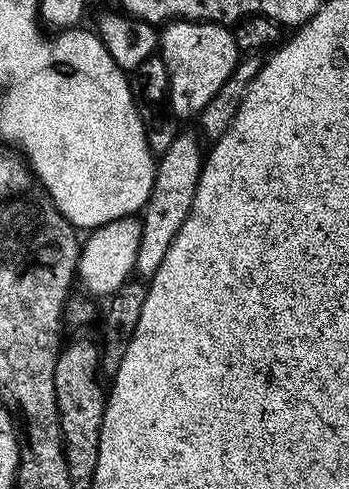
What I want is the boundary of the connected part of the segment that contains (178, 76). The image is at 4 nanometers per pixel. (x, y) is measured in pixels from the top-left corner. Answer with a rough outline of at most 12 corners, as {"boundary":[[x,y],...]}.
{"boundary":[[233,29],[160,30],[173,117],[193,119],[240,61]]}

